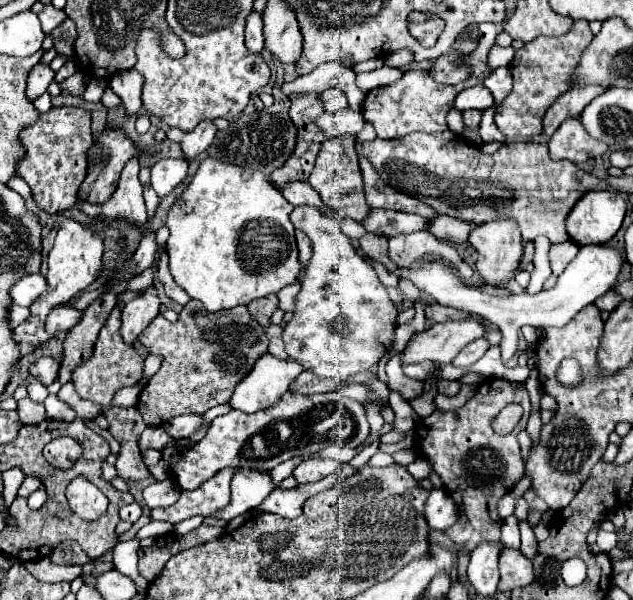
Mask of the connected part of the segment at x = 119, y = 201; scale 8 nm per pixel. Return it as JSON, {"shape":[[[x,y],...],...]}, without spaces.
{"shape":[[[131,158],[123,172],[115,194],[104,204],[77,203],[71,210],[81,211],[89,216],[103,214],[109,218],[125,218],[135,224],[143,224],[147,218],[143,186],[139,182],[139,160]]]}

